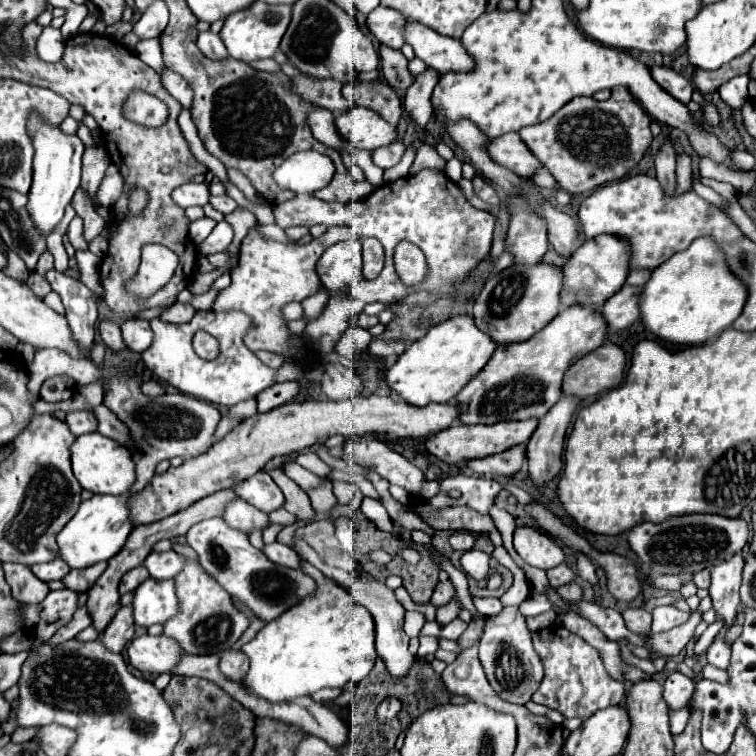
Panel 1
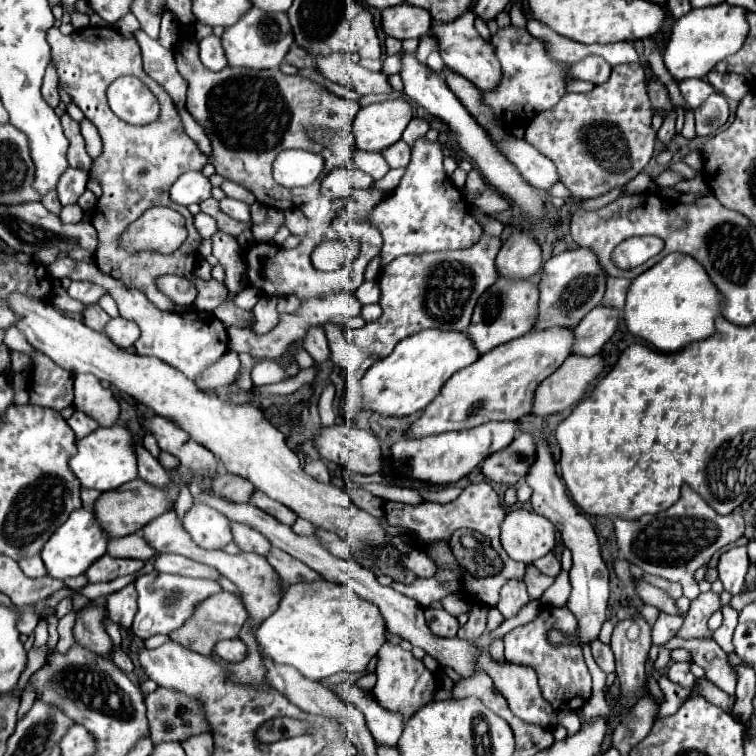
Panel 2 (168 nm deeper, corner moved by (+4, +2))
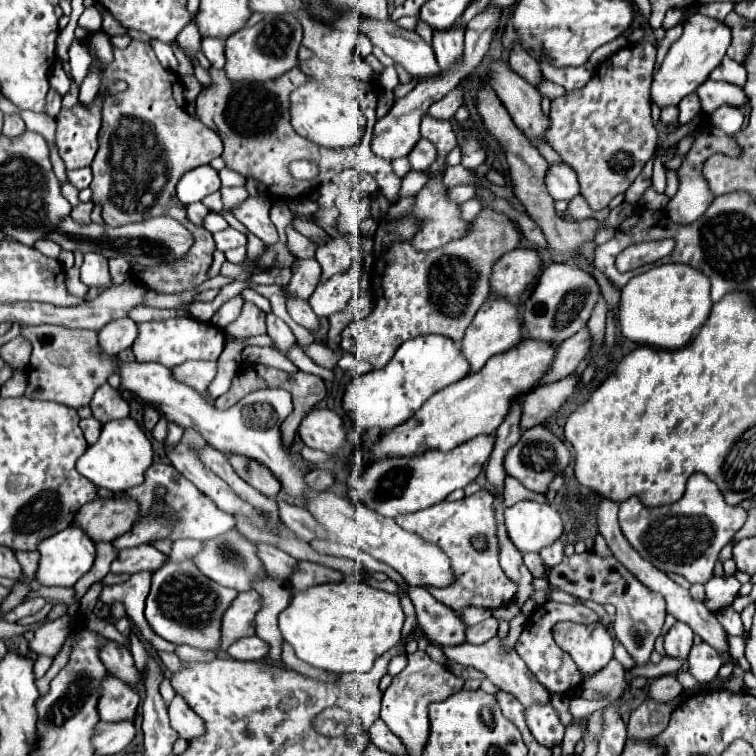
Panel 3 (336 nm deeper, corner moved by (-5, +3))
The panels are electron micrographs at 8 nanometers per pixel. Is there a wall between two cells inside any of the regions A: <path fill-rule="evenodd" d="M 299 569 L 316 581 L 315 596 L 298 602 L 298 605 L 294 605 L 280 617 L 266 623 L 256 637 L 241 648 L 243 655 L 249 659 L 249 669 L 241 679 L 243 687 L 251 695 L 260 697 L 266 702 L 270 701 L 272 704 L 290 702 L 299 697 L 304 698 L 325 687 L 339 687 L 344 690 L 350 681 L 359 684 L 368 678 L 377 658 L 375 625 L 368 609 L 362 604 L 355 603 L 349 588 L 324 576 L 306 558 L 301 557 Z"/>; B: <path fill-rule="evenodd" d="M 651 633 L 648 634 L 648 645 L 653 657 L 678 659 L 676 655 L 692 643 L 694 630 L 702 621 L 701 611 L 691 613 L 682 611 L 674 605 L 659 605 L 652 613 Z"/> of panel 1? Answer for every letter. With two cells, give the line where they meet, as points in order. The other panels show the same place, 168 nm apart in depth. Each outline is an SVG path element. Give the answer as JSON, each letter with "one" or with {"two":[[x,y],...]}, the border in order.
{"A":"one","B":{"two":[[691,613],[682,624],[668,630],[651,633]]}}

